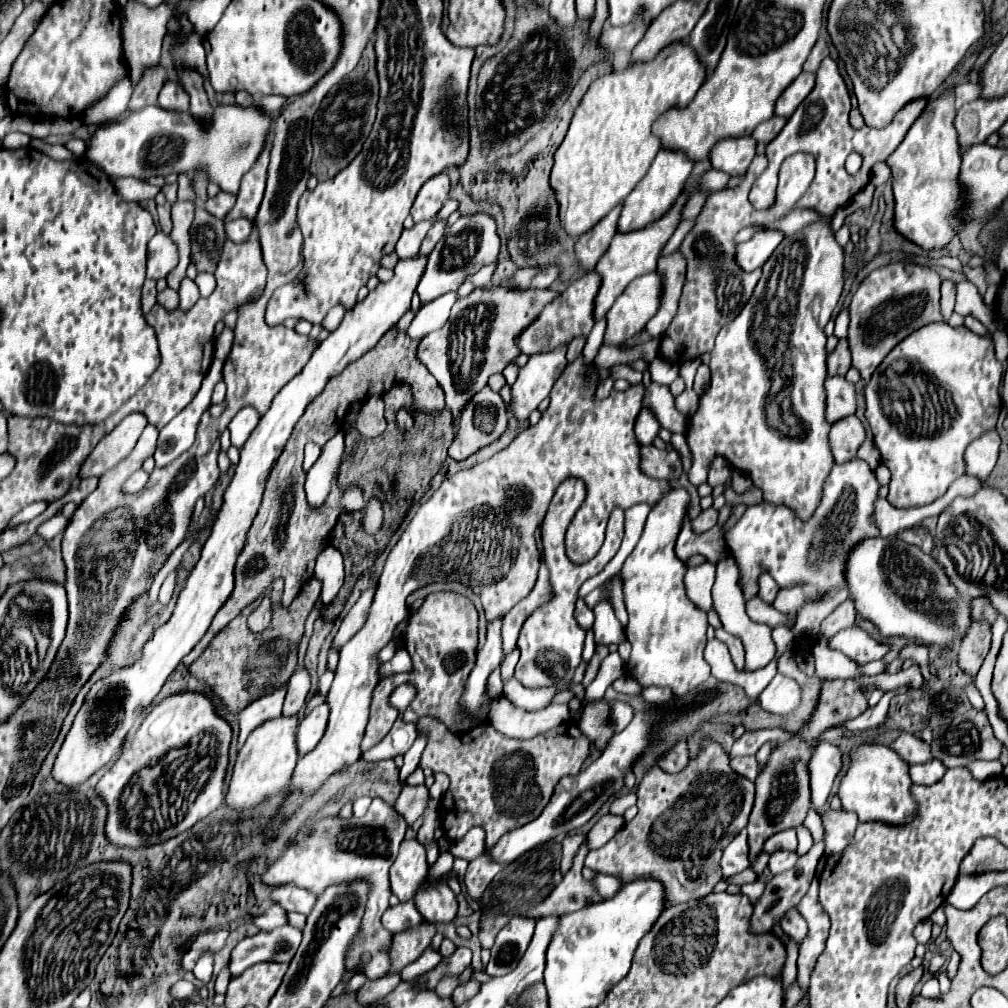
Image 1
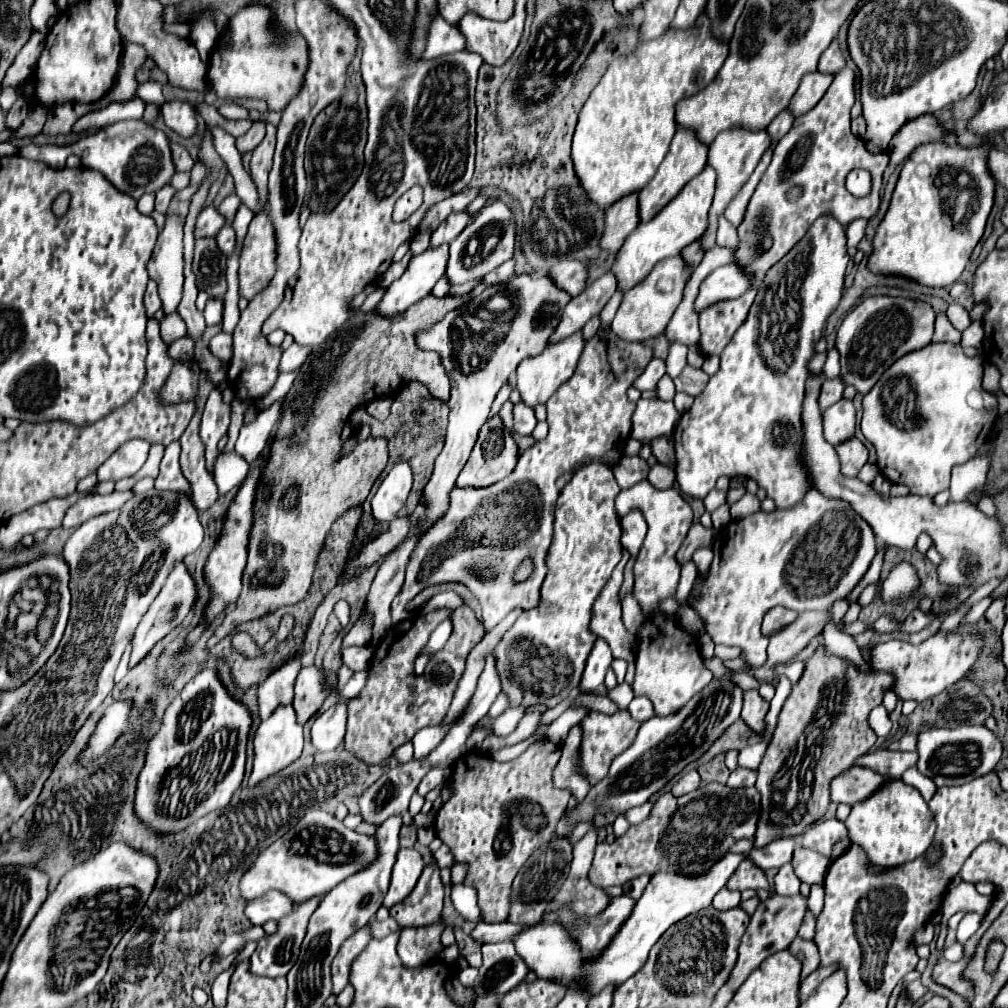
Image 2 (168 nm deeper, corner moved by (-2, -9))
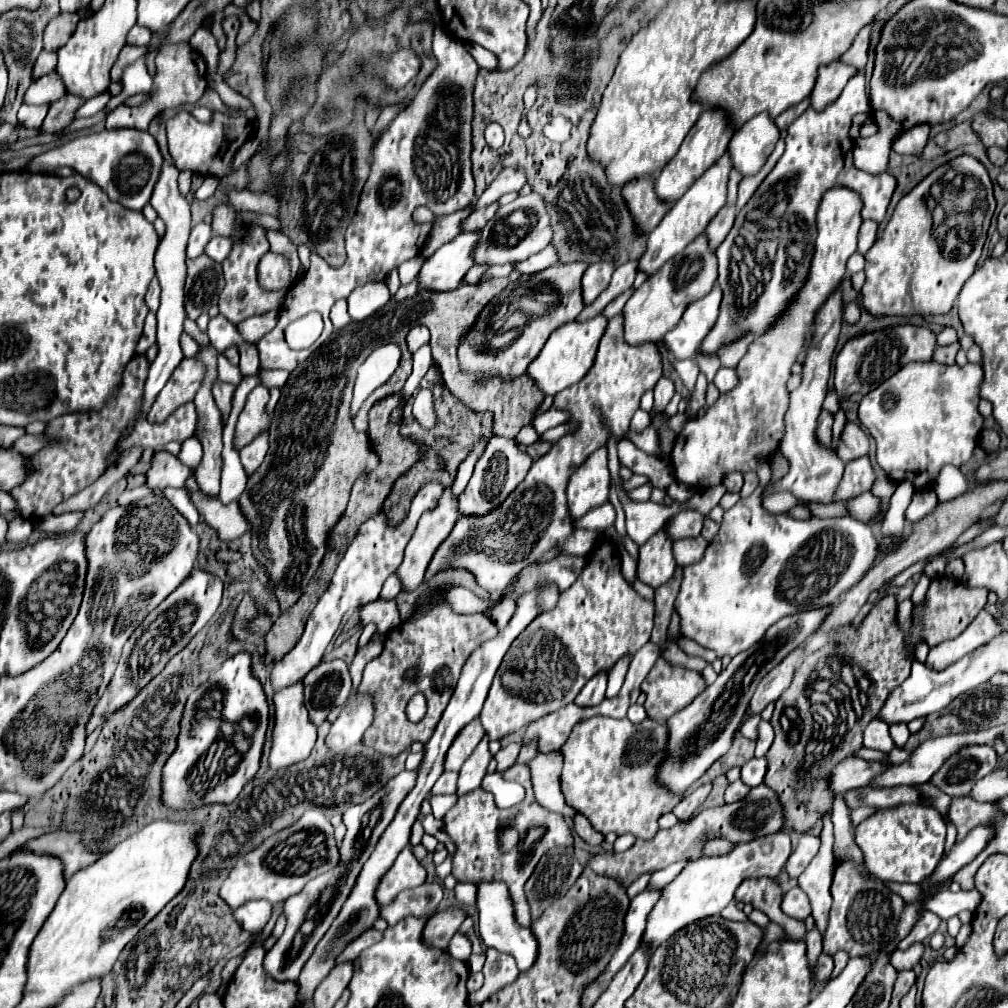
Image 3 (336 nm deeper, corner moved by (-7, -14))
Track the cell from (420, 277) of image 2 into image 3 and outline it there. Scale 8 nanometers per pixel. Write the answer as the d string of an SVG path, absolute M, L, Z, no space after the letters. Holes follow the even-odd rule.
M461 232L457 238L447 242L447 246L441 246L433 256L429 256L417 274L419 292L455 290L473 266L471 250L477 240L477 232Z

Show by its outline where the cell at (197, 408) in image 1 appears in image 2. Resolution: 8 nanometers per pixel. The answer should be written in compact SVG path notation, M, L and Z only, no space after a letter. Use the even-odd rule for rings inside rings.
M174 441L164 451L164 457L160 463L160 475L156 477L156 487L160 491L178 491L178 493L190 495L190 485L180 471L178 457L180 457L180 443Z

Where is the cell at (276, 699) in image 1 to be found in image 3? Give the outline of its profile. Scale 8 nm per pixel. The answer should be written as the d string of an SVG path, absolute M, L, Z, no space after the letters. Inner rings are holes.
M427 482L421 486L421 490L417 492L417 496L413 498L411 502L411 510L407 514L407 518L391 528L387 526L385 522L385 516L379 512L375 518L367 520L361 528L359 528L359 534L355 536L355 540L349 544L343 560L339 562L337 570L335 570L335 576L329 584L329 588L325 590L325 594L319 598L317 606L313 608L313 612L309 614L309 620L307 620L307 626L305 626L305 632L301 636L301 640L297 642L297 646L279 662L275 662L273 670L271 670L271 686L275 692L283 690L283 688L289 688L289 686L295 686L303 680L303 676L321 662L323 658L323 652L327 648L327 644L331 642L335 630L339 628L341 624L341 618L345 616L345 612L349 608L359 608L361 604L367 604L367 602L373 602L379 598L379 592L381 592L381 586L383 582L395 574L395 570L399 568L401 560L403 560L403 552L405 552L405 546L407 542L411 540L415 528L417 528L417 522L421 518L421 514L429 508L435 506L439 494L443 492L443 486L437 484L437 482Z

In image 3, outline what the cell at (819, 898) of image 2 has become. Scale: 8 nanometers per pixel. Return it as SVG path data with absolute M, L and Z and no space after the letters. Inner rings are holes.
M813 926L813 930L807 932L805 942L807 942L807 958L809 958L809 964L813 966L813 962L817 960L817 954L821 952L821 934L817 926Z

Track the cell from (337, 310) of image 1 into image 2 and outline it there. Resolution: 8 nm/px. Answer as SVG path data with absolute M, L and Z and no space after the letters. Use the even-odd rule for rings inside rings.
M290 345L286 349L286 353L282 353L280 357L280 373L286 371L294 371L304 363L304 357L308 357L308 353L312 351L312 347L300 347L300 345Z

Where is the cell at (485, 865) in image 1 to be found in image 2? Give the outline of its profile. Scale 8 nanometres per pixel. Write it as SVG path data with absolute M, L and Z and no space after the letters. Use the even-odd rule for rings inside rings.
M528 747L518 759L510 763L498 763L488 755L474 753L474 767L468 767L468 757L460 759L454 765L454 795L448 803L444 803L436 817L434 829L444 845L450 847L454 863L466 863L468 871L464 877L464 885L470 885L478 891L478 907L482 909L482 919L488 923L502 923L510 913L510 893L512 881L518 869L526 863L526 859L546 841L554 837L554 829L562 819L570 791L556 789L552 785L552 771L560 759L560 747Z

